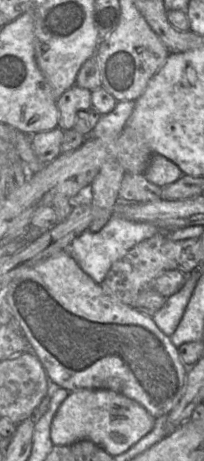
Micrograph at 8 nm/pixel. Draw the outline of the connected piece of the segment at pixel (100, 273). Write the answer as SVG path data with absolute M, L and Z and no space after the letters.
M112 215L100 231L93 233L87 229L79 237L74 239L69 251L82 270L96 283L101 284L116 261L125 256L136 244L151 238L159 231L160 230L151 223L129 221Z

